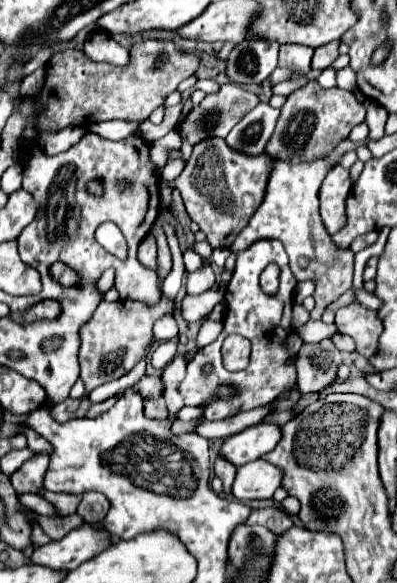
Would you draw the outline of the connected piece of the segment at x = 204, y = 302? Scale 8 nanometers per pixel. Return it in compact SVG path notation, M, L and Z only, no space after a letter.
M212 288L198 296L184 296L180 302L180 314L186 322L198 322L222 300L224 300L222 288L216 288L216 290Z

